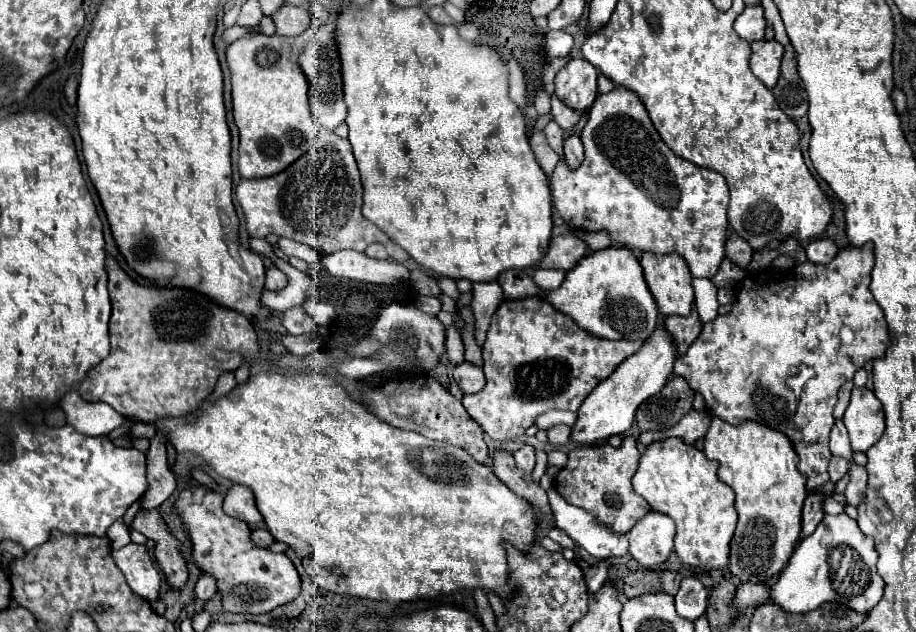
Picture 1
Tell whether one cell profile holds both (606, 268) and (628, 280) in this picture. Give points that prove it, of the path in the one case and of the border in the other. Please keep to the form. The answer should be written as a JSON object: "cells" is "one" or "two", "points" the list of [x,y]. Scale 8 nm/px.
{"cells":"one","points":[[617,273]]}

